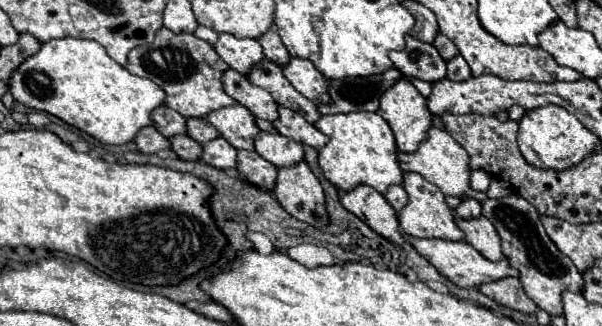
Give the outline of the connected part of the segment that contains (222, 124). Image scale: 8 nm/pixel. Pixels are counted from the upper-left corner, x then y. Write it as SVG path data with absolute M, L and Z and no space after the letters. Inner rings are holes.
M241 104L213 110L205 116L205 120L215 126L219 136L223 136L233 148L253 150L253 138L259 132L255 126L255 116Z

